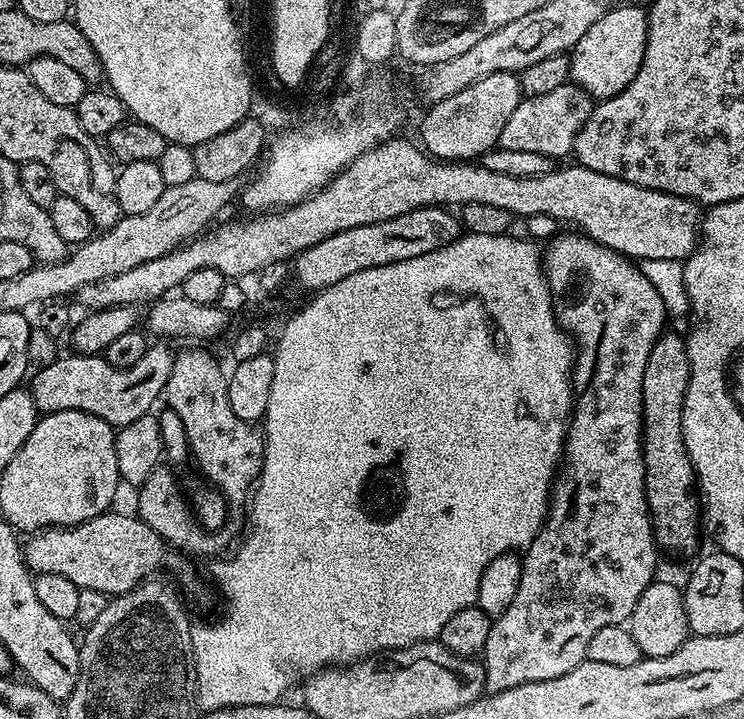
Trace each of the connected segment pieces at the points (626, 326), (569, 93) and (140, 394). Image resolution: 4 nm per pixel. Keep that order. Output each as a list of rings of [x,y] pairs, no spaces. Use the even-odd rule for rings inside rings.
[[[557,234],[547,241],[542,252],[544,276],[548,279],[548,289],[552,292],[556,319],[561,328],[574,341],[574,363],[572,365],[572,390],[574,403],[568,422],[568,430],[564,438],[564,454],[562,467],[552,486],[552,494],[548,505],[548,514],[538,534],[528,544],[522,556],[522,582],[518,582],[518,594],[514,594],[514,602],[510,602],[506,614],[495,617],[492,621],[490,638],[486,638],[486,646],[482,653],[484,666],[484,687],[489,693],[510,690],[514,686],[522,686],[526,682],[546,682],[552,678],[562,678],[562,674],[570,674],[574,666],[588,659],[586,646],[590,646],[590,638],[602,630],[602,626],[614,626],[631,621],[634,606],[638,606],[638,598],[642,598],[642,590],[650,586],[656,572],[656,552],[658,545],[652,535],[652,517],[648,514],[648,499],[644,496],[644,453],[642,451],[642,374],[646,374],[646,360],[650,358],[650,350],[654,350],[654,342],[666,331],[664,324],[668,320],[669,305],[665,304],[662,294],[642,274],[640,264],[629,257],[618,254],[583,234],[563,236]]]
[[[571,82],[558,86],[558,90],[550,90],[550,94],[521,99],[518,110],[510,114],[506,127],[502,129],[499,147],[506,150],[530,150],[533,154],[546,154],[553,158],[569,155],[578,130],[582,130],[586,118],[590,118],[593,107],[593,97]]]
[[[164,342],[153,343],[147,350],[146,354],[142,354],[142,358],[138,358],[138,362],[134,362],[134,366],[129,368],[116,368],[103,355],[99,356],[82,356],[79,354],[61,355],[54,362],[50,362],[50,366],[35,369],[32,384],[30,383],[30,391],[34,402],[36,403],[37,413],[47,414],[49,412],[65,412],[66,410],[78,410],[86,414],[94,414],[98,418],[102,418],[102,422],[111,424],[117,429],[125,428],[130,422],[134,422],[134,418],[142,418],[149,415],[153,411],[152,407],[159,401],[164,394],[164,387],[170,378],[170,370],[172,369],[173,349],[168,349]]]

